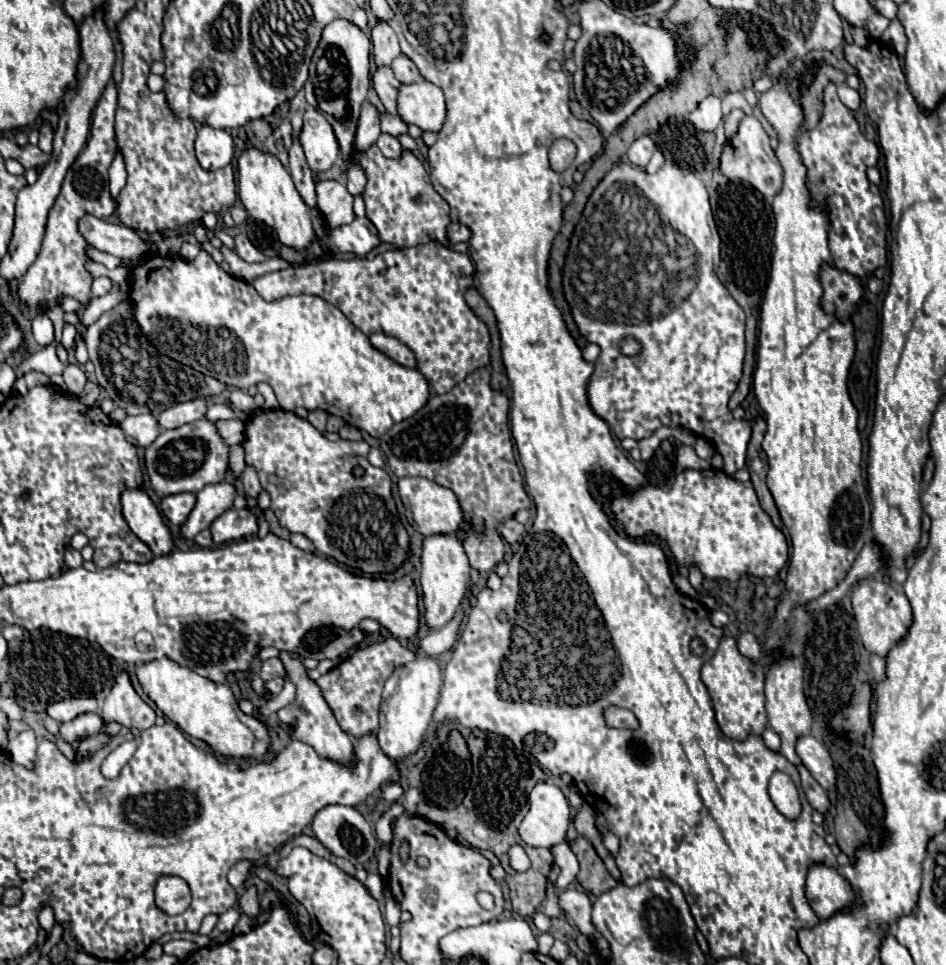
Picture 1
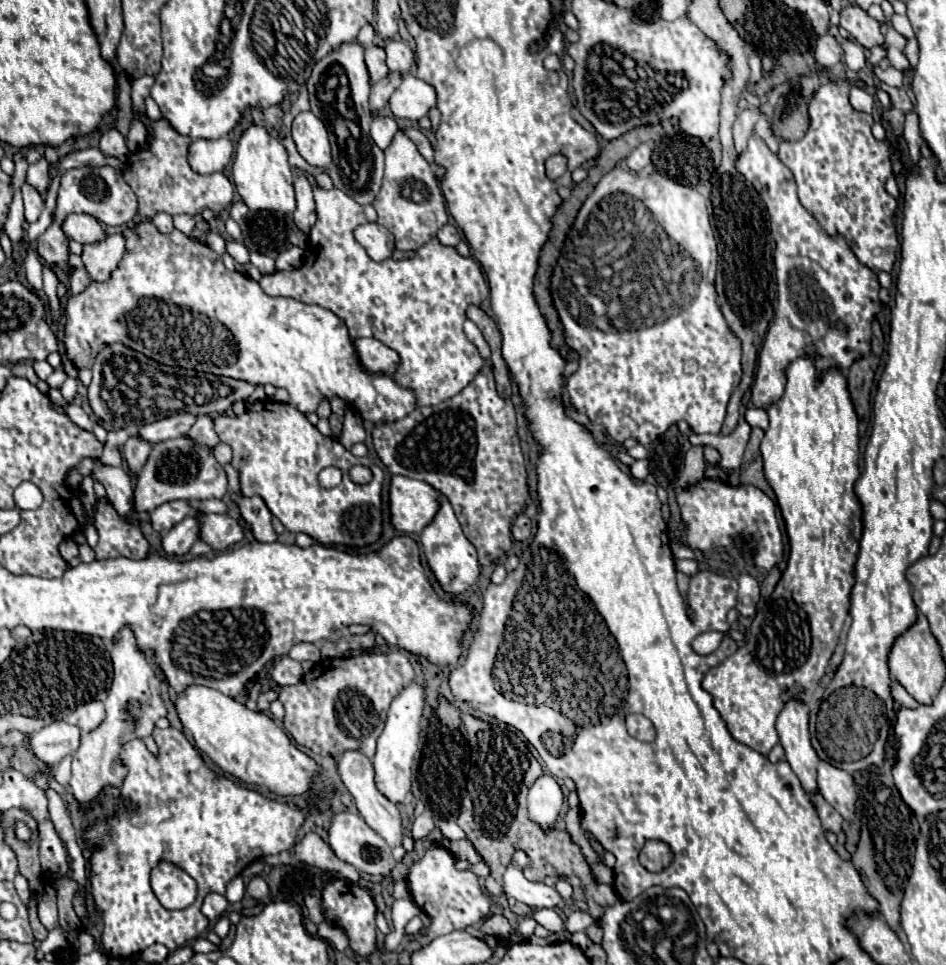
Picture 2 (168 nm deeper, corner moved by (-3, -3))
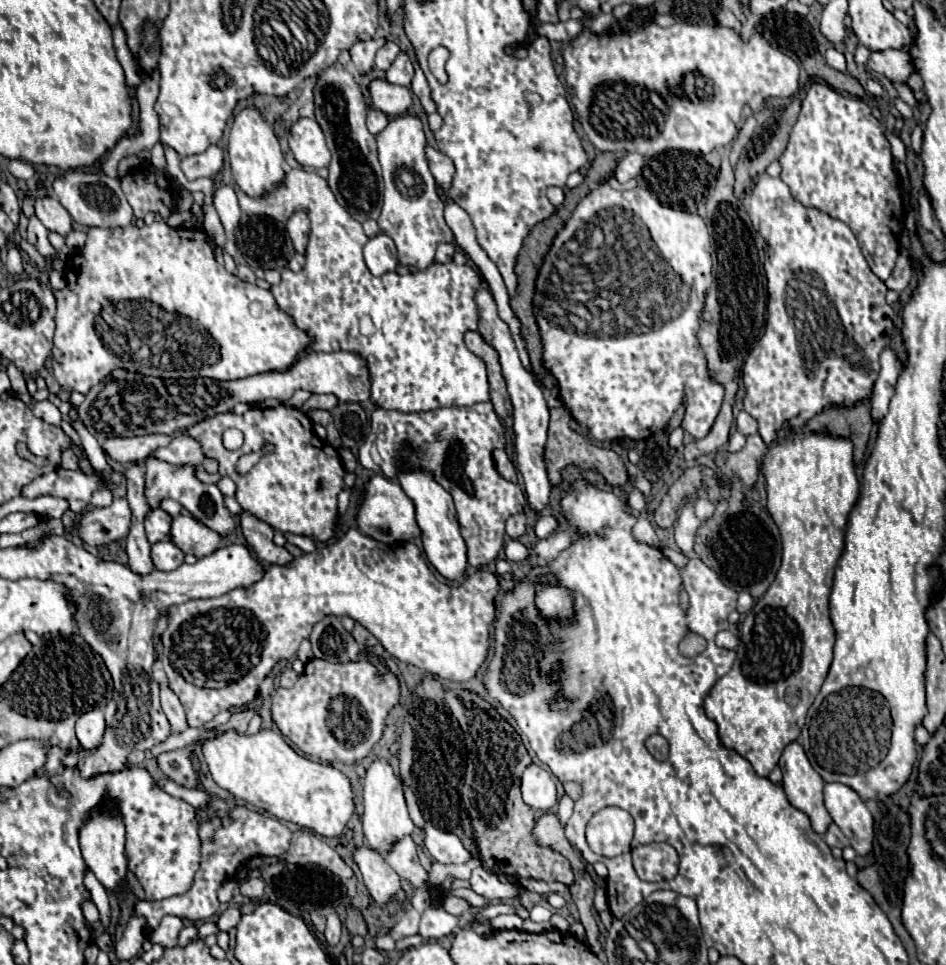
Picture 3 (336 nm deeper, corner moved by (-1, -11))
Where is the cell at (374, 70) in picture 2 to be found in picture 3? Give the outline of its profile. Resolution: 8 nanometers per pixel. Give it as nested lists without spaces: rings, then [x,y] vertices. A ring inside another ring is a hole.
[[[375,40],[353,44],[353,48],[349,52],[351,52],[351,60],[357,66],[359,74],[369,74],[375,68],[377,50],[379,50],[379,44]]]

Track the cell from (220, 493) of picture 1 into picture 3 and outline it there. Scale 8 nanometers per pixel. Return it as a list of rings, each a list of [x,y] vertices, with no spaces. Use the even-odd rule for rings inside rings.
[[[161,540],[153,544],[153,562],[157,570],[175,570],[183,564],[185,554],[171,542],[171,540]]]

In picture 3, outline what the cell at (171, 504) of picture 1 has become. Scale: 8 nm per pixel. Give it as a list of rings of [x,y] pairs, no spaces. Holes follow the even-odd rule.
[[[161,508],[151,510],[145,516],[145,532],[147,532],[147,540],[151,544],[155,544],[159,540],[167,540],[169,532],[171,532],[171,516]]]

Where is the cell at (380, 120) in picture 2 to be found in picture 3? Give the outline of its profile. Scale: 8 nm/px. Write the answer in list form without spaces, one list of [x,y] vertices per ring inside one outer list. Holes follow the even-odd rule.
[[[369,110],[367,128],[369,128],[369,132],[371,132],[373,136],[377,136],[379,132],[383,132],[387,124],[389,124],[389,118],[387,118],[383,112],[379,112],[379,110]]]

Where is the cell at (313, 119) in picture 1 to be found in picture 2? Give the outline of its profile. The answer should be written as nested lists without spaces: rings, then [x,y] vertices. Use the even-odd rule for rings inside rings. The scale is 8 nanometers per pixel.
[[[301,112],[293,120],[293,140],[299,154],[313,166],[327,168],[331,164],[331,146],[323,122],[313,112]]]

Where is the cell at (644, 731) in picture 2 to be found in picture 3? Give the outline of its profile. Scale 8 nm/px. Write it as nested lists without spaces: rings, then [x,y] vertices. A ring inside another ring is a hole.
[[[651,734],[647,740],[645,740],[645,746],[647,750],[657,758],[657,760],[665,760],[667,754],[669,754],[669,744],[663,736],[659,734]]]

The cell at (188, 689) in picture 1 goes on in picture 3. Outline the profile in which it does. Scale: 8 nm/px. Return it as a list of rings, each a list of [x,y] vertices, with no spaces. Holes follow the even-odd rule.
[[[231,728],[213,738],[205,738],[201,752],[213,780],[235,798],[251,802],[271,816],[315,830],[321,836],[335,838],[343,834],[355,810],[347,776],[329,764],[325,766],[299,756],[275,730],[241,734]]]

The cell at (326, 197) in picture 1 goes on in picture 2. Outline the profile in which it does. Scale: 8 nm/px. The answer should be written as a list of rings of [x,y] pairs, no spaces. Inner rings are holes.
[[[293,168],[293,172],[297,176],[305,176],[309,184],[313,186],[315,204],[317,204],[317,222],[311,228],[309,238],[311,238],[311,244],[315,246],[309,246],[313,250],[307,254],[301,268],[291,272],[265,274],[259,280],[265,294],[287,296],[305,304],[317,304],[321,308],[327,308],[345,322],[351,338],[373,336],[381,340],[385,346],[389,346],[391,350],[395,350],[399,354],[399,368],[395,370],[391,378],[399,386],[413,390],[417,398],[417,406],[435,406],[459,394],[467,384],[471,384],[471,380],[481,372],[485,364],[479,350],[467,340],[463,332],[467,306],[479,304],[489,298],[489,284],[483,276],[481,264],[473,260],[471,256],[465,258],[457,254],[455,248],[441,246],[437,238],[421,246],[413,258],[407,258],[407,260],[389,258],[385,262],[375,262],[365,254],[363,246],[353,236],[353,230],[359,224],[365,224],[363,206],[355,204],[355,200],[351,200],[347,194],[343,194],[337,188],[331,188],[331,190],[319,188],[315,178],[301,168]]]

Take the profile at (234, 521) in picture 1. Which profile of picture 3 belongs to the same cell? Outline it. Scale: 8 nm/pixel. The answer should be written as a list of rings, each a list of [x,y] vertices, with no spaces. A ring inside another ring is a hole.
[[[189,512],[173,518],[171,524],[171,540],[185,552],[197,558],[213,554],[223,544],[223,536],[199,520],[195,520]]]

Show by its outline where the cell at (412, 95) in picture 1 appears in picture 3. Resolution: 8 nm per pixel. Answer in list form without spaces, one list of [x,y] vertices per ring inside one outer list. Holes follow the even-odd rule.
[[[373,80],[369,90],[371,90],[371,102],[389,118],[409,114],[413,106],[411,90],[405,86],[395,86],[385,80]]]

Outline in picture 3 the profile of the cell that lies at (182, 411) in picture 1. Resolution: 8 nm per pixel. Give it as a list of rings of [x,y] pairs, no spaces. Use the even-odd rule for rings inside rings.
[[[147,434],[135,438],[109,438],[103,442],[103,450],[117,462],[141,462],[151,456],[157,448],[169,446],[173,436],[169,434]]]

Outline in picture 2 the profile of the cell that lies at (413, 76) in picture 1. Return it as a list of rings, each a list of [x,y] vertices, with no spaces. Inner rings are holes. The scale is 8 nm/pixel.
[[[387,40],[385,42],[385,54],[387,54],[387,66],[393,72],[407,74],[413,66],[413,52],[403,40]]]

